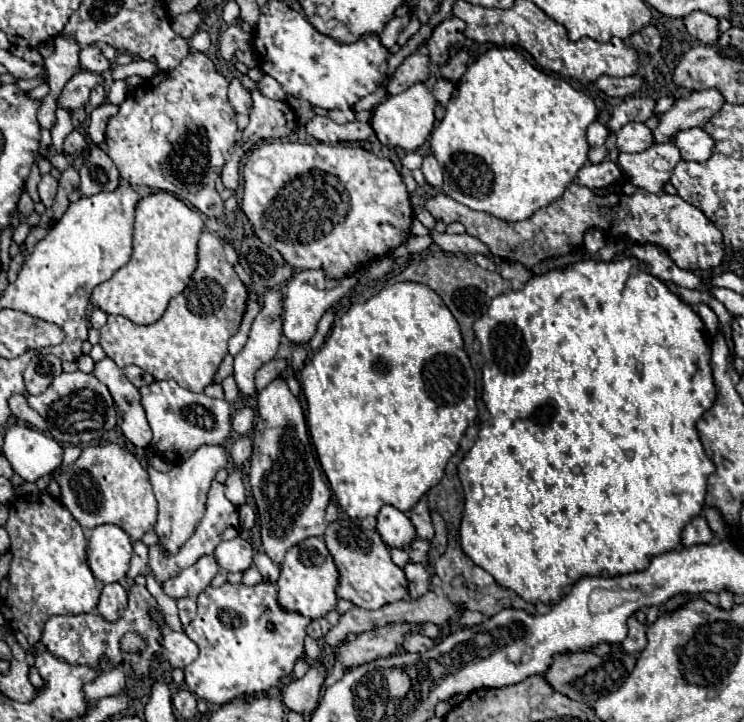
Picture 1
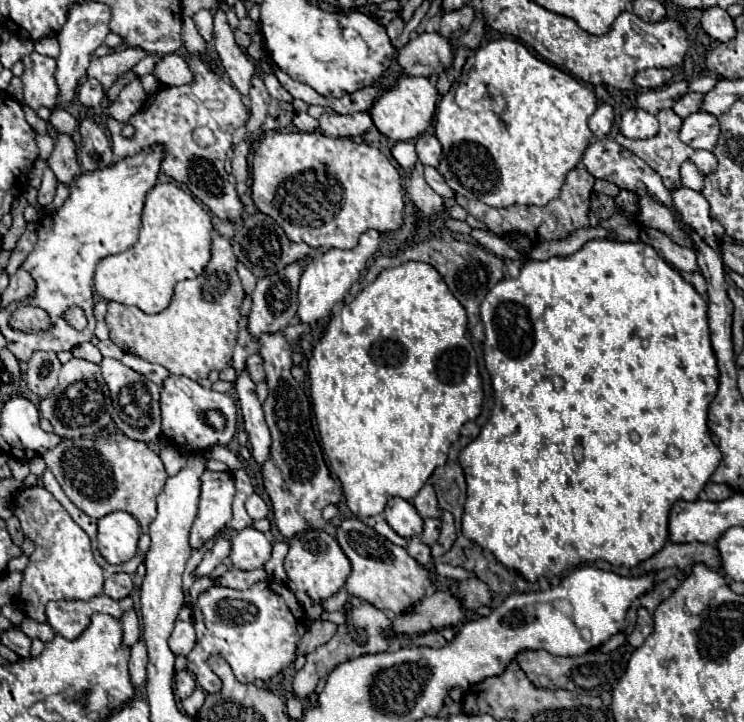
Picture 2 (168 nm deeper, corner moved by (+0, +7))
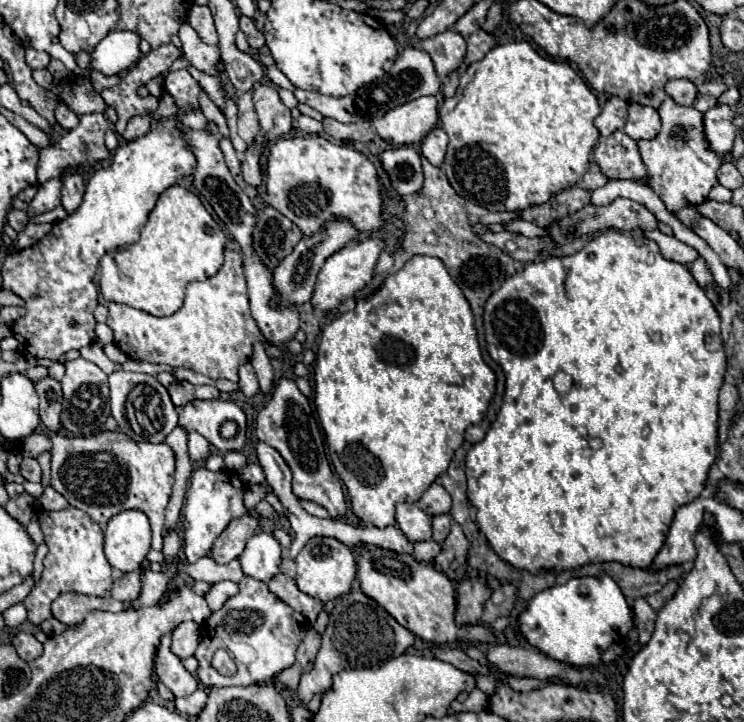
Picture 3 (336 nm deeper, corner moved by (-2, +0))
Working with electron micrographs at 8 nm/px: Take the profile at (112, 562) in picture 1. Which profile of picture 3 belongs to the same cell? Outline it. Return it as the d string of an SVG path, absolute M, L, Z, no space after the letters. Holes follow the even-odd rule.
M124 510L104 530L104 554L112 568L138 570L150 550L150 522L144 512Z

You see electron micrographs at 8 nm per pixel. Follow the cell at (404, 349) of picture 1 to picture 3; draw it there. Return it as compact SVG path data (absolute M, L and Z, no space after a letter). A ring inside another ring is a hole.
M430 256L410 258L402 270L398 270L396 274L390 274L384 280L380 290L376 290L372 296L368 296L364 300L357 300L354 310L332 320L324 328L322 340L318 346L316 368L314 368L314 392L316 394L314 394L313 402L316 412L318 412L318 418L320 418L320 424L324 428L324 434L326 434L330 460L332 460L338 476L342 478L342 482L348 488L352 512L362 522L374 524L378 528L386 528L386 526L394 524L394 504L420 500L420 496L426 492L426 488L440 474L444 474L448 470L448 464L450 464L456 448L464 442L464 430L470 424L479 424L484 418L484 412L490 404L494 388L496 388L496 378L494 378L494 372L488 368L488 364L482 360L472 310L470 310L466 298L462 296L460 288L456 288L456 284L448 276L444 264L436 258L430 258Z

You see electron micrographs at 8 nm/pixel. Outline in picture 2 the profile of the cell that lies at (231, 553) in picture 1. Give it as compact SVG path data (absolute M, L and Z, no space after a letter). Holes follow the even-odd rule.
M246 527L232 537L230 561L236 569L258 569L264 567L272 553L272 543L266 535L254 527Z

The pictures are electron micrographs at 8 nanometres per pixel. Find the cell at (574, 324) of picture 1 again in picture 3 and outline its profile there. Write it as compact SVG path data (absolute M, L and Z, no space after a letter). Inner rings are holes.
M608 230L604 232L602 236L590 240L580 252L572 254L572 256L554 256L554 258L548 258L548 260L536 260L536 262L530 262L526 264L526 268L522 270L522 274L514 274L510 276L486 302L484 306L484 332L486 332L486 348L492 356L492 360L496 364L500 364L500 368L504 370L504 376L506 376L506 392L504 392L504 402L502 402L502 408L498 412L498 418L492 422L486 438L478 444L474 444L468 454L466 454L466 478L468 478L468 500L472 502L472 506L476 508L476 524L480 528L480 532L486 536L486 540L490 542L492 550L508 564L512 564L514 568L520 568L520 570L528 570L530 574L536 574L540 570L550 570L550 572L564 572L564 570L572 570L572 568L580 568L584 564L600 564L600 562L620 562L624 566L632 566L632 568L648 568L652 564L652 560L656 558L658 550L662 548L664 540L666 540L666 532L672 524L672 518L674 518L674 512L676 508L680 508L682 504L688 504L688 502L694 502L700 492L704 490L704 482L708 478L708 470L710 466L716 462L716 428L718 428L718 390L724 382L724 374L726 374L726 354L724 354L724 344L722 344L722 338L720 338L720 316L714 308L714 304L708 300L706 292L696 284L696 280L692 278L692 274L686 270L686 266L678 264L678 262L670 262L666 258L662 258L656 242L650 242L646 238L634 238L634 236L626 236L618 230ZM558 370L564 370L566 374L570 374L574 378L574 384L572 384L572 390L564 396L560 396L556 390L554 390L554 384L552 384L552 376L558 372ZM592 438L600 438L602 440L602 446L598 450L592 450L590 448L590 440Z

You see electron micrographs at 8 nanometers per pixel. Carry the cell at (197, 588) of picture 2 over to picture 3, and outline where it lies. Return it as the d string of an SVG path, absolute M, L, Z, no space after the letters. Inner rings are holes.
M166 634L160 642L158 654L156 654L156 672L160 682L172 690L174 696L190 696L198 688L198 680L194 674L190 674L178 656L170 650L170 634Z

